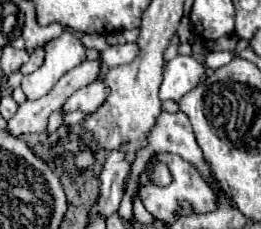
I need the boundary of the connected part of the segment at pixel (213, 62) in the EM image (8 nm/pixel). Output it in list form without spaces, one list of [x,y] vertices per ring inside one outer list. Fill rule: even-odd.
[[[211,52],[207,54],[207,66],[209,68],[221,68],[233,60],[233,52]]]

